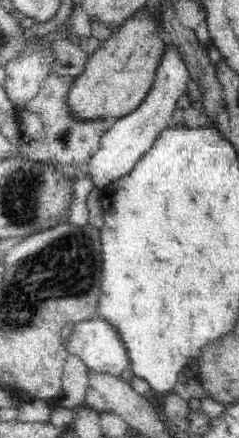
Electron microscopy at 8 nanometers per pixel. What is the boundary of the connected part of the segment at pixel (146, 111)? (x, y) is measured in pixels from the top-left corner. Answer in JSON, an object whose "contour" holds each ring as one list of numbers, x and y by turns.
{"contour":[[166,45,155,70,155,79,144,102,128,116,109,124,102,136,98,152,88,160,82,169,92,177,95,188,104,189,107,185,115,182,117,178,132,171,142,156,153,148,154,142,158,140,162,132,168,129,168,124,174,116,176,102,180,100,182,94,187,93,190,79,191,76,182,55,180,55,180,49,176,45]]}

